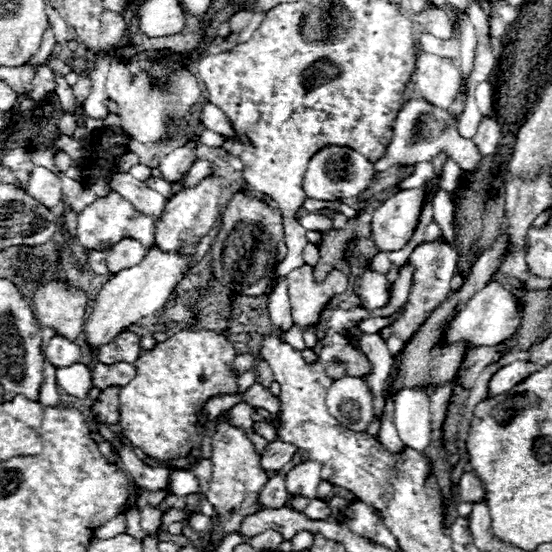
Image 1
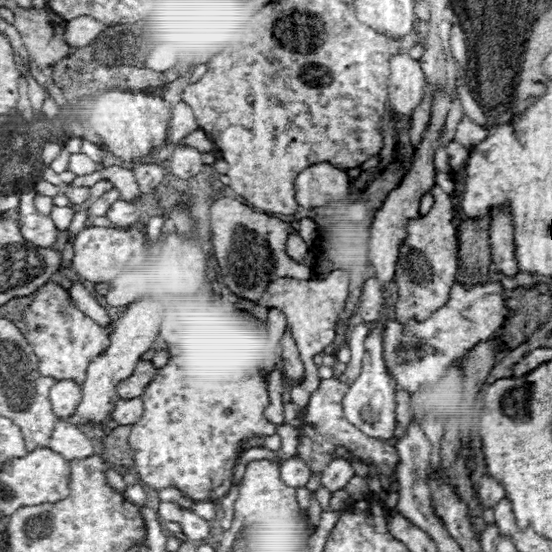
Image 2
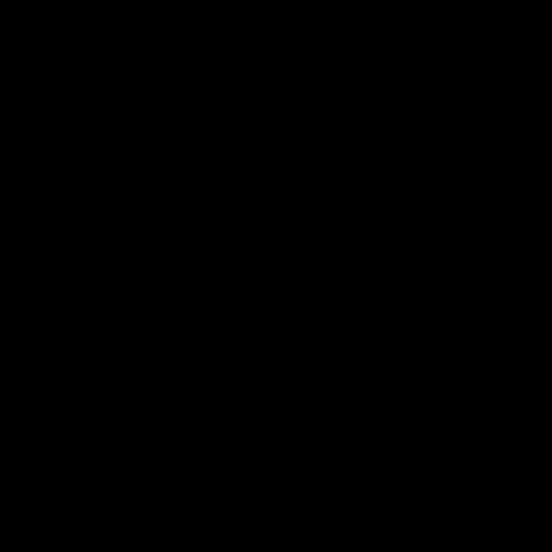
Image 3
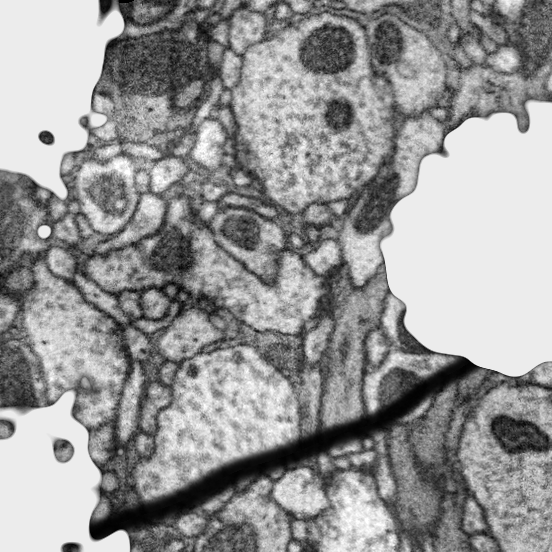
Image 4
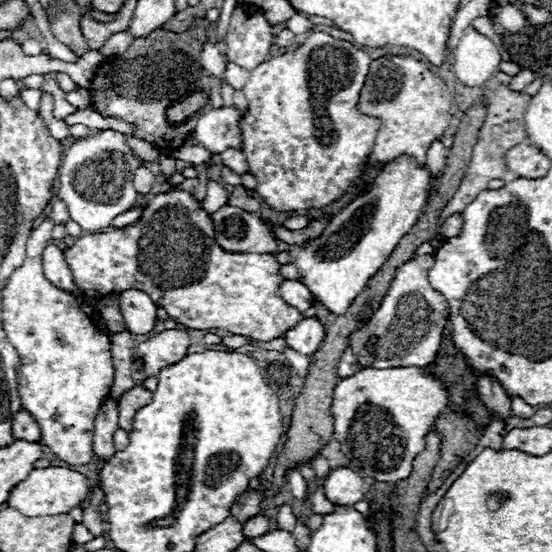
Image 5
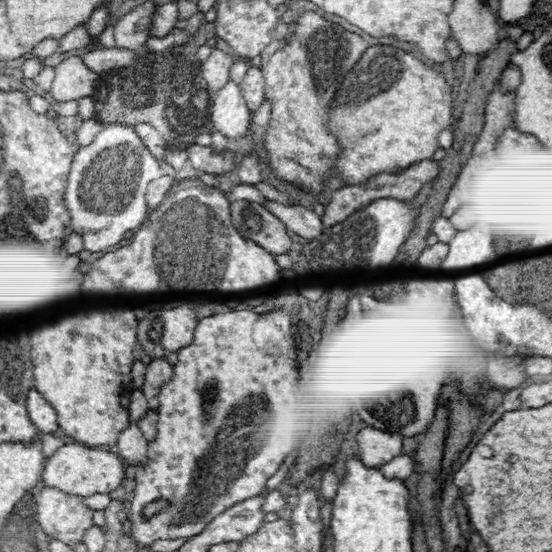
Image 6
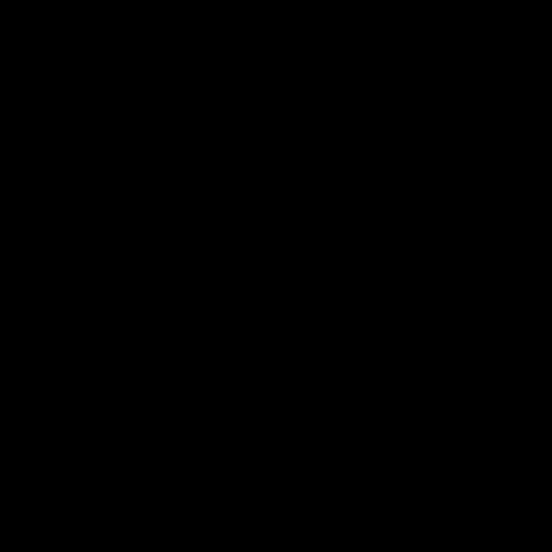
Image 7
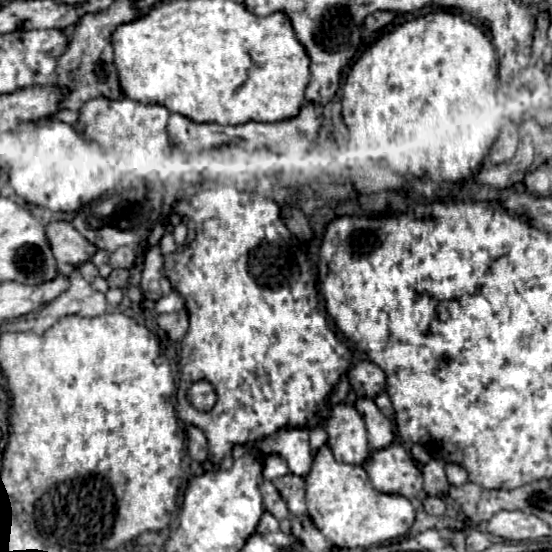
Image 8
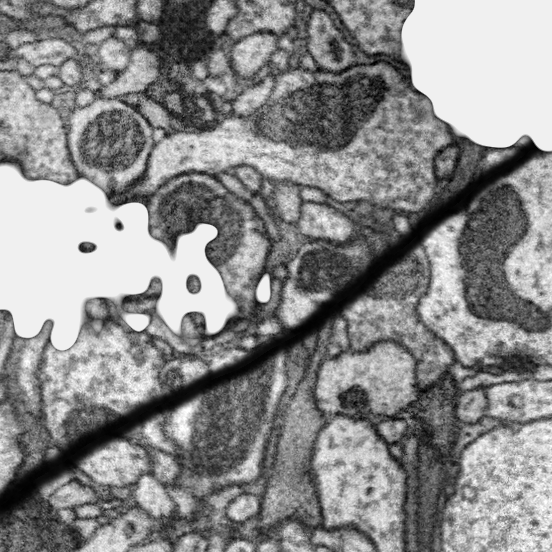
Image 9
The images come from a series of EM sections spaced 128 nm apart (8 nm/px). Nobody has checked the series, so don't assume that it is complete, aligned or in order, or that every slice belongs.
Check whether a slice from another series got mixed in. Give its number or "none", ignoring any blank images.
8

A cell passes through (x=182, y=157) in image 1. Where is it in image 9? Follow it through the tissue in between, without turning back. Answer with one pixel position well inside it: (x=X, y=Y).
(x=250, y=56)

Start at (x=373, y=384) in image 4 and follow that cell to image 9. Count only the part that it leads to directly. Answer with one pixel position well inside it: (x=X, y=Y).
(x=382, y=383)

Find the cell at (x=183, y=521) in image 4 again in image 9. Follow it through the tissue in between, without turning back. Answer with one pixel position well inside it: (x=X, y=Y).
(x=241, y=551)

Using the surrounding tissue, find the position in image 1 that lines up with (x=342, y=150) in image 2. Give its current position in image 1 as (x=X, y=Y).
(x=358, y=147)

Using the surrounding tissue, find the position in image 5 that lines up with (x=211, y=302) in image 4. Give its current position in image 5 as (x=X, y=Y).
(x=194, y=309)

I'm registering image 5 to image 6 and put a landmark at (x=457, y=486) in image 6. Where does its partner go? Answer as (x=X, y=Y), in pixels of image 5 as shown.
(x=431, y=529)

